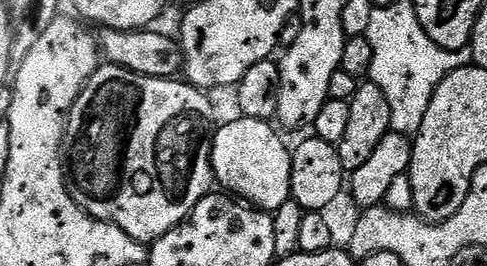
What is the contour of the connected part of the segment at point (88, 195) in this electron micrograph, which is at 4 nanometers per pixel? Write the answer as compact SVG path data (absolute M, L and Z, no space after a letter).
M99 66L98 72L82 87L66 117L62 154L64 182L72 201L92 218L124 229L138 243L149 245L164 237L164 233L185 223L194 206L211 194L215 177L210 164L210 114L207 92L181 78L157 79L136 75L123 67Z

